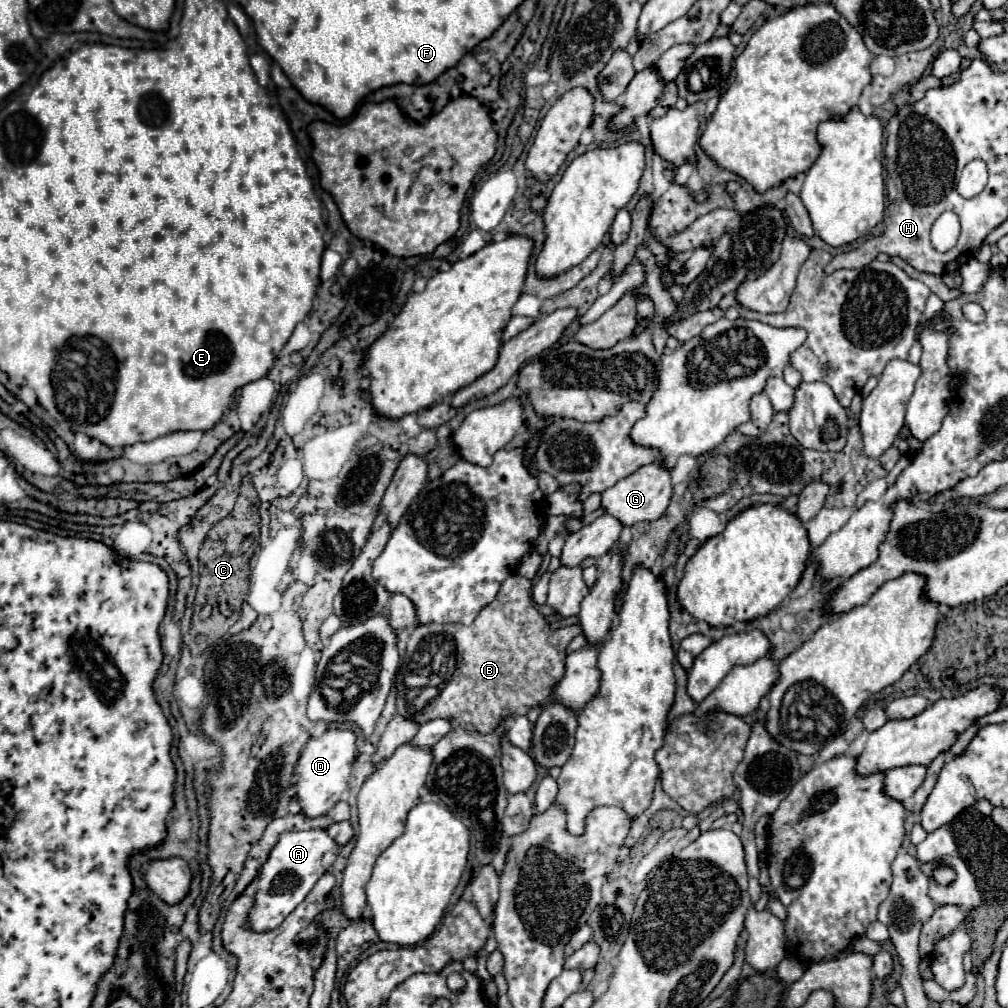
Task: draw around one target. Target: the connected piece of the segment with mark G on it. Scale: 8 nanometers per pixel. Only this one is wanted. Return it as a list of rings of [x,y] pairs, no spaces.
[[[652,462],[648,466],[638,468],[634,474],[622,478],[618,484],[602,492],[602,506],[614,518],[618,518],[624,526],[632,526],[638,520],[658,520],[672,500],[672,482],[670,472],[662,468],[662,464]]]

